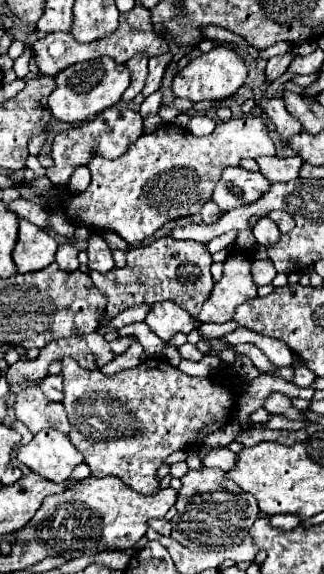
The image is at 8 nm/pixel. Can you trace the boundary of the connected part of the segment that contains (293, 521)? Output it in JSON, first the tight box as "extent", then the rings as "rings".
{"extent":[269,513,301,529],"rings":[[[287,513],[287,515],[273,515],[269,517],[271,525],[275,527],[281,527],[281,529],[293,529],[293,527],[299,527],[301,525],[301,519],[293,513]]]}

